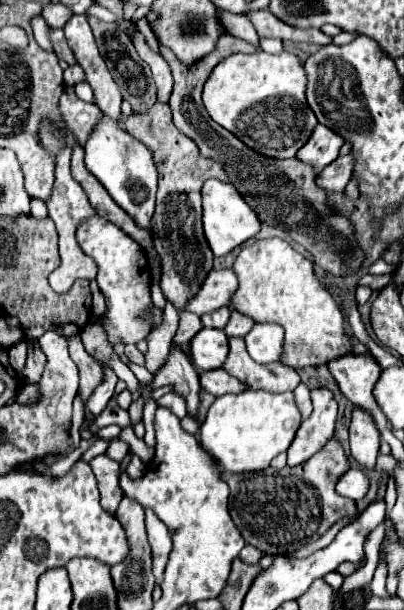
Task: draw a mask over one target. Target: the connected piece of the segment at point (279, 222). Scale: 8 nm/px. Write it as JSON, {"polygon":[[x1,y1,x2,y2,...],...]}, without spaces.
{"polygon":[[228,33,220,35,216,49,196,61,194,65,184,65,168,47,160,45,162,57,170,63,174,75,174,91,170,97,170,107,174,113,174,125,196,141,202,157,210,157,224,163,226,173,230,173,232,185,244,197,244,201,258,213,262,223,280,227,292,233,292,239,312,253,318,269,332,273,334,277,354,275,364,261,364,251,356,243,356,229,348,217,334,213,336,209,328,205,328,195,316,185,318,171,298,159,270,159,252,149,248,149,238,137,214,123,202,103,202,85,212,73,212,69,226,57,234,53,254,53,256,47,248,41,232,37]]}

